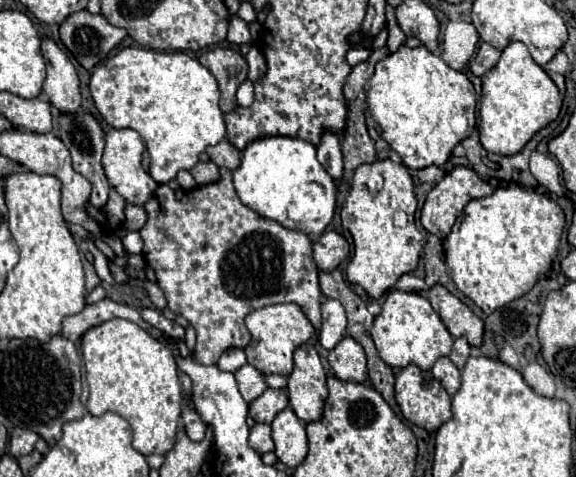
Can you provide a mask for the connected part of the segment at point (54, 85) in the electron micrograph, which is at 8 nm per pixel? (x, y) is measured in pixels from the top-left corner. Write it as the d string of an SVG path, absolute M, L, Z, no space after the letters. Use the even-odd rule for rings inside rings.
M43 40L41 48L47 62L47 78L43 82L43 92L49 96L49 102L59 112L75 114L81 108L81 92L79 76L68 54L53 40Z

